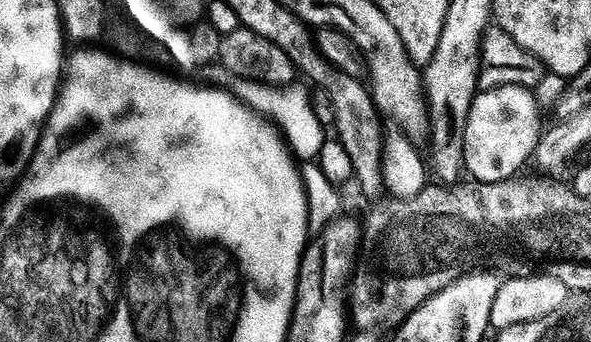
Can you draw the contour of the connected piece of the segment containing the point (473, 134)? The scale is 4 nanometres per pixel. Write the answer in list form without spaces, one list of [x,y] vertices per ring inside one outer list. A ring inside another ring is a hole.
[[[497,87],[483,90],[471,105],[466,134],[461,136],[462,157],[471,180],[498,183],[513,180],[517,171],[530,161],[540,140],[538,103],[525,87]]]

